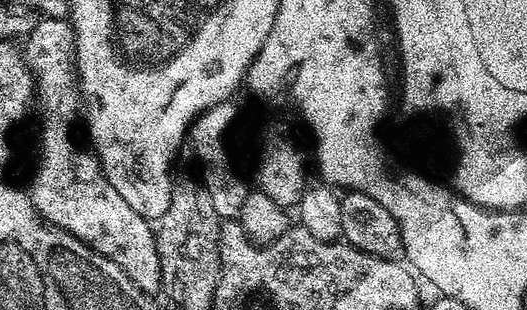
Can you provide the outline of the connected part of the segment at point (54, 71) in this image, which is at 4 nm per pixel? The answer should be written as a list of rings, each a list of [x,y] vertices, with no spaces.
[[[40,19],[37,26],[25,37],[21,51],[27,67],[31,69],[37,89],[37,108],[39,104],[39,153],[35,156],[35,173],[31,176],[29,195],[36,212],[46,223],[58,226],[70,236],[76,236],[82,244],[87,244],[97,254],[109,258],[117,264],[140,291],[146,294],[158,293],[161,282],[161,262],[157,258],[155,233],[152,225],[121,194],[117,194],[113,182],[99,167],[96,157],[90,151],[75,145],[75,136],[71,133],[71,103],[80,99],[77,87],[77,73],[73,67],[75,54],[75,32],[71,29],[70,19]]]

